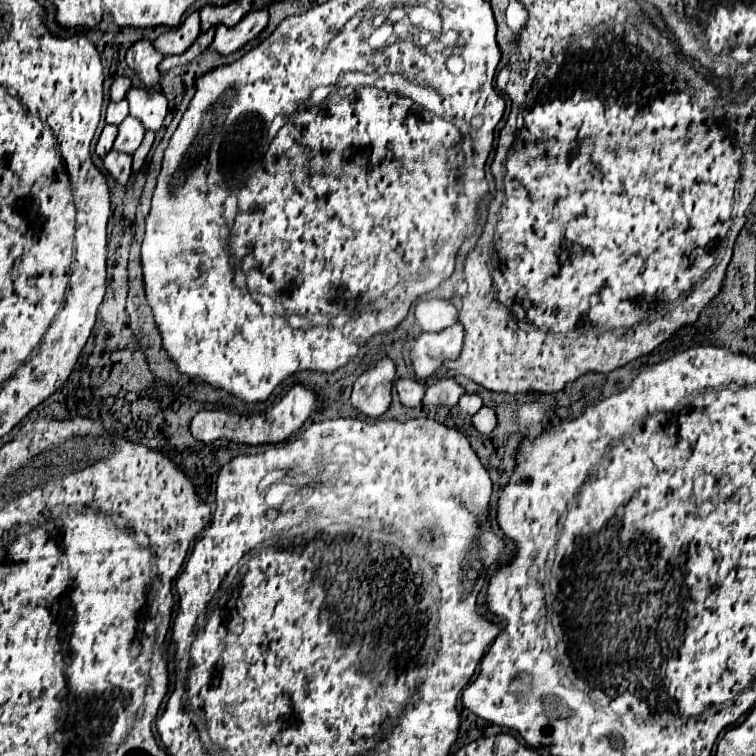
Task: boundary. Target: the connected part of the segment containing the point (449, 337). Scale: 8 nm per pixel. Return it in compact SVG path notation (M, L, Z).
M454 324L438 334L420 334L410 354L416 378L424 380L432 376L444 360L456 360L462 342L464 328L460 328L460 324Z

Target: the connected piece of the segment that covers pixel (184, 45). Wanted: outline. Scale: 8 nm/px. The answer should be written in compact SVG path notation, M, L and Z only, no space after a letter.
M190 14L178 30L168 30L154 40L154 46L164 56L186 52L200 34L200 18L198 14Z

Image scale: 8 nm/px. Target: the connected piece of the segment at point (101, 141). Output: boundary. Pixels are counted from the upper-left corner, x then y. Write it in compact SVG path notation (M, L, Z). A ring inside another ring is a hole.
M106 124L100 138L98 138L98 144L96 144L96 154L102 158L106 156L110 150L112 150L112 144L114 144L114 138L116 138L116 132L118 128L112 126L112 124Z

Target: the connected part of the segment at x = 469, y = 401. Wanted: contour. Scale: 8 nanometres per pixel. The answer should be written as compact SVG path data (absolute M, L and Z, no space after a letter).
M464 392L464 396L460 398L458 406L460 406L462 412L466 412L466 414L472 416L472 414L476 414L476 412L482 408L482 400L480 400L480 396L476 396L476 394Z

